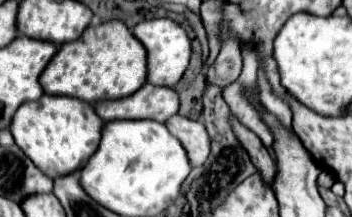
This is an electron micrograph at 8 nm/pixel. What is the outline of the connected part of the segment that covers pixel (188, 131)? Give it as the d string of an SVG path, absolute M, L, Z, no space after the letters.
M175 114L173 118L169 118L169 122L165 122L165 126L185 146L191 166L201 166L207 160L211 150L211 138L201 120L189 120Z

